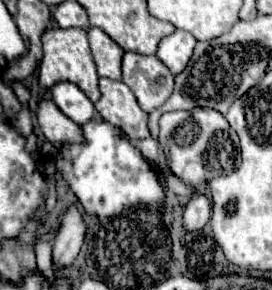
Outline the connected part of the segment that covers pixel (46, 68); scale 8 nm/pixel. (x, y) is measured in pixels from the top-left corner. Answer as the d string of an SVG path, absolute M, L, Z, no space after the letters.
M52 27L42 35L42 43L44 43L44 57L40 63L40 85L52 87L56 81L72 81L88 95L88 99L92 103L96 103L100 99L98 73L96 73L96 65L94 65L92 53L90 53L86 31L80 27L76 27L76 29Z

